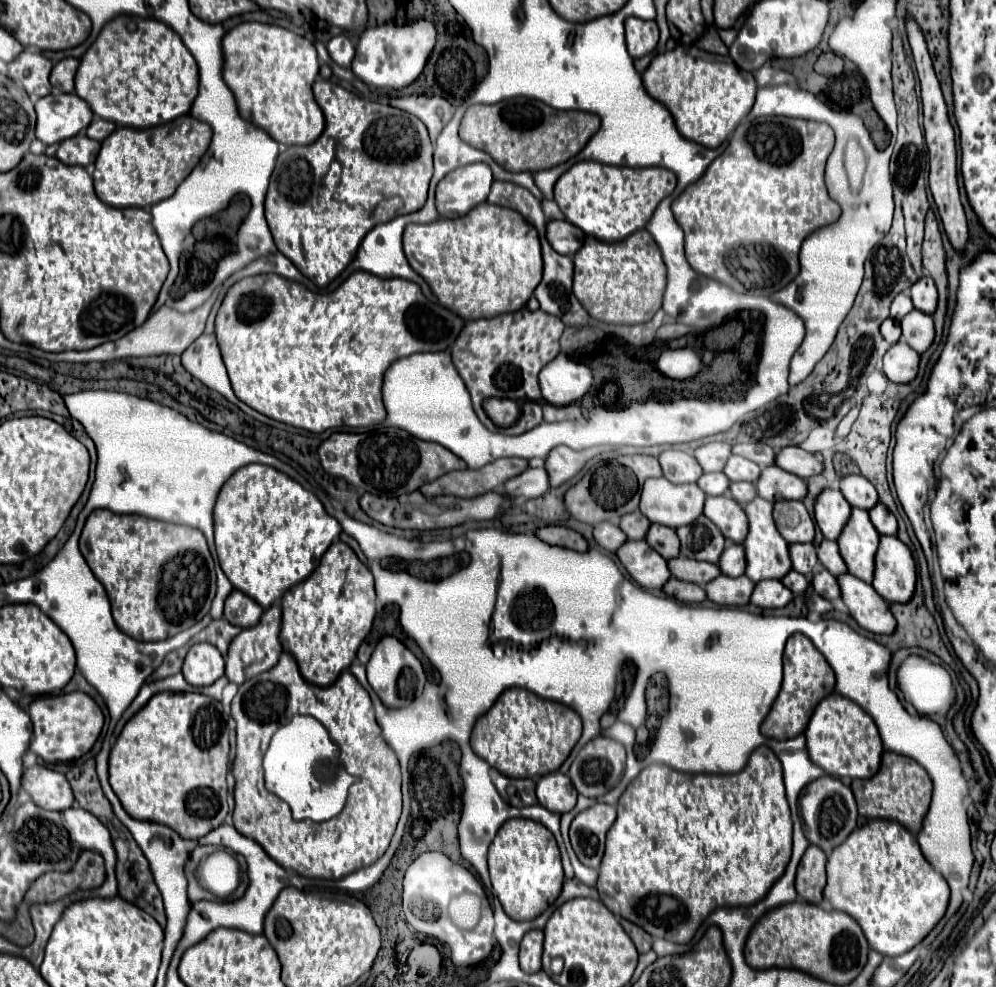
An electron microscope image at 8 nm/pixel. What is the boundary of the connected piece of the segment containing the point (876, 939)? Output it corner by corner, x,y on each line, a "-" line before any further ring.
871,820
855,828
849,834
849,840
831,852
827,860
827,886
823,896
835,910
841,910
857,920
873,950
883,956
899,956
917,946
943,918
949,902
949,886
945,878
925,860
915,836
907,828
893,820

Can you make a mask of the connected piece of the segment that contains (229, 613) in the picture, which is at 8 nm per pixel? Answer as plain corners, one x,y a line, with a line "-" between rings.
233,590
225,600
225,618
235,626
249,628
257,624
261,614
263,614
263,608
243,592

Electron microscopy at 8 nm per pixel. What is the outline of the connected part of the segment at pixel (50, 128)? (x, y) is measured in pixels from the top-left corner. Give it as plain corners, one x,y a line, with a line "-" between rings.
49,94
35,102
35,136
45,144
59,144
89,126
93,112
77,94

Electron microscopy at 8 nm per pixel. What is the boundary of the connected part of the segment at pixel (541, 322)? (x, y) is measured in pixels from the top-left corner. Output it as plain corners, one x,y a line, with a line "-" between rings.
521,308
517,312
499,314
495,318
481,318
465,322
455,344
451,346
451,356
457,372
461,374
473,402
473,410
479,420
491,432
513,434
511,428
495,426
483,412
481,404
485,398
511,398
511,400
541,400
539,372
559,354
559,338
565,324
559,316
547,314
543,310
529,312

